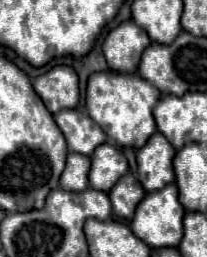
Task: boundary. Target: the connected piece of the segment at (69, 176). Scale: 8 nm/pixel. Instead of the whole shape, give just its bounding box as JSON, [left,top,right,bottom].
[60,154,90,192]

